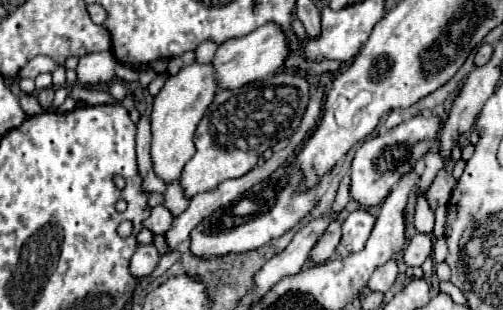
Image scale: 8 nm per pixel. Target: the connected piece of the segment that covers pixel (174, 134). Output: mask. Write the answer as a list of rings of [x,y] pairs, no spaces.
[[[193,62],[191,66],[183,66],[175,76],[167,78],[165,86],[155,96],[153,112],[151,112],[151,132],[153,132],[151,158],[153,158],[155,174],[163,178],[167,184],[181,178],[181,170],[185,162],[195,154],[193,136],[195,136],[199,120],[203,118],[205,110],[213,102],[217,88],[219,84],[215,78],[213,64]]]

